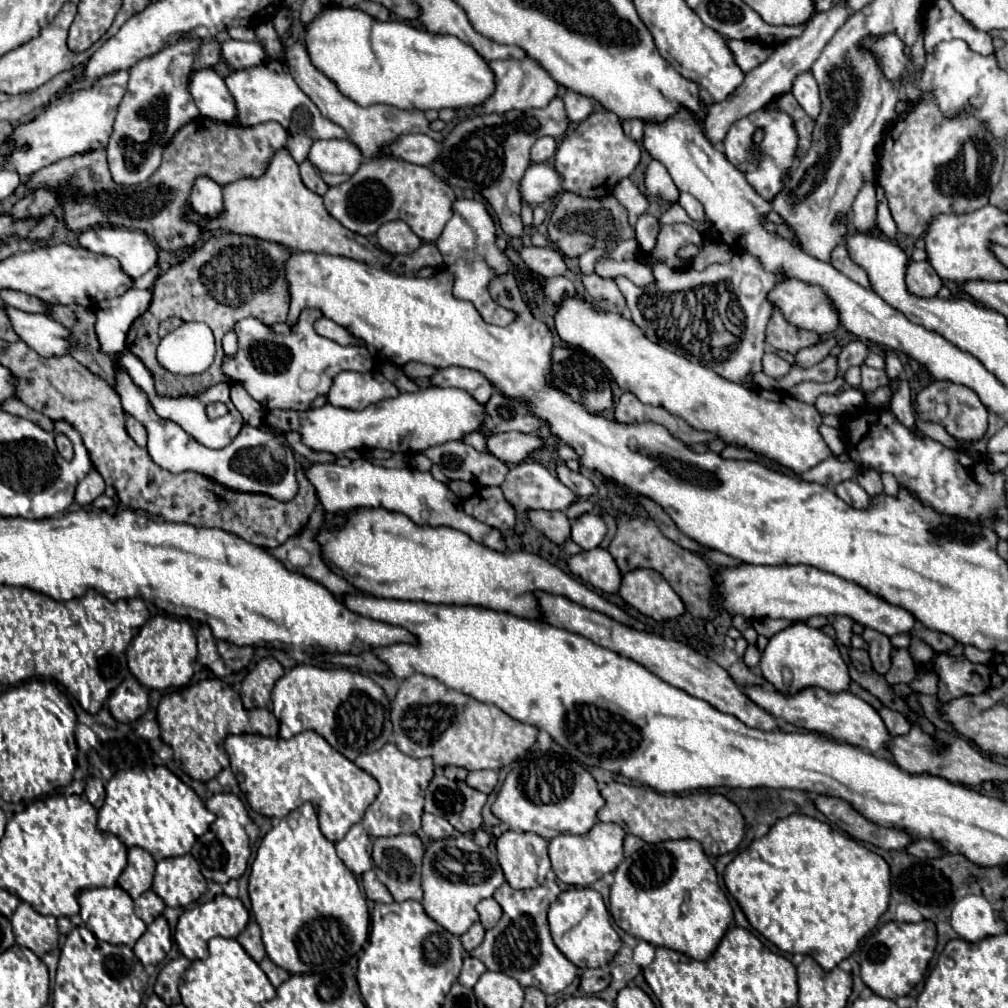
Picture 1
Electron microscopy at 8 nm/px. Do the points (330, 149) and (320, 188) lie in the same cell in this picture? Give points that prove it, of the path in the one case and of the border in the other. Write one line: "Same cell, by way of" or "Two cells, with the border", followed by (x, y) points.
Two cells, with the border (307, 160), (310, 160), (310, 163), (312, 163), (312, 165), (314, 165), (314, 167), (319, 171), (319, 174), (321, 174), (323, 180), (329, 186)

